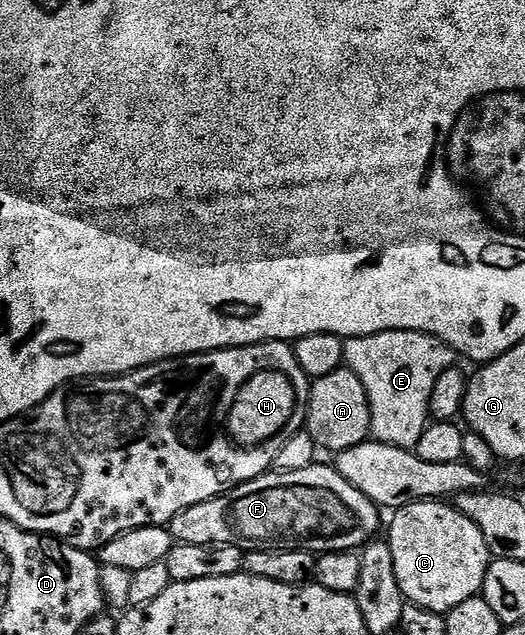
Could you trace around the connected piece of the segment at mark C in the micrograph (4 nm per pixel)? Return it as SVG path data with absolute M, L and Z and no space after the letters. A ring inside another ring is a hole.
M440 499L416 501L405 509L395 510L391 517L392 526L388 529L386 540L394 555L394 575L398 575L398 587L402 587L407 604L447 615L451 609L458 607L458 603L466 603L466 599L477 596L483 590L490 564L488 544L482 531L478 531L476 524L466 519L466 515L462 515L455 504Z

